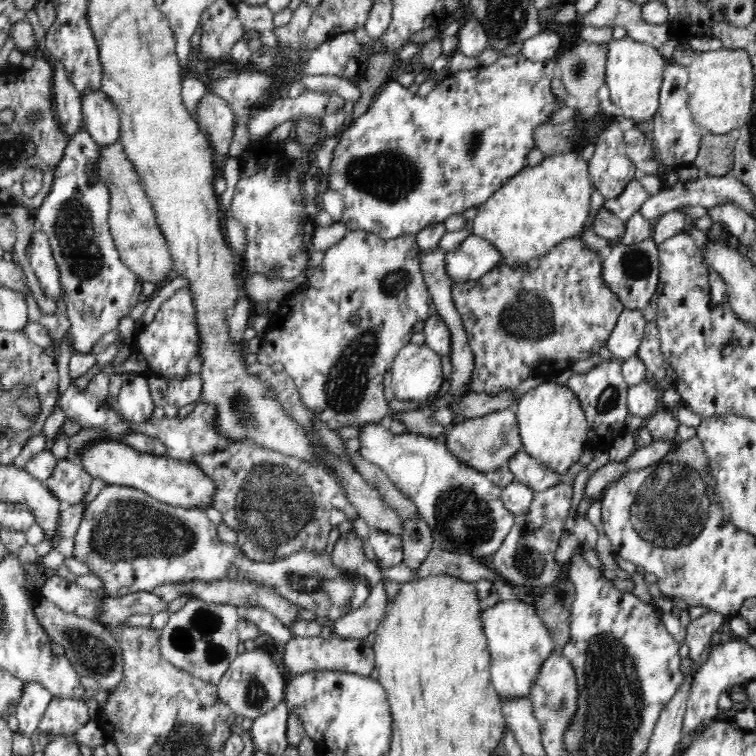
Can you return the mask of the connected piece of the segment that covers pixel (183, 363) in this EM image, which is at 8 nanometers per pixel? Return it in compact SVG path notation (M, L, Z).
M180 289L162 302L150 324L137 330L133 350L143 354L148 370L164 380L174 377L199 374L201 368L200 354L197 354L196 310L193 308L192 296L187 289Z

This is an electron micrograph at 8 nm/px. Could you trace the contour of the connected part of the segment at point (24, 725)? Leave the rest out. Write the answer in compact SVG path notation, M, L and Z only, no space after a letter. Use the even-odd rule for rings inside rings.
M26 682L22 688L22 698L15 711L18 719L17 732L31 738L32 733L38 728L49 702L54 697L39 682Z

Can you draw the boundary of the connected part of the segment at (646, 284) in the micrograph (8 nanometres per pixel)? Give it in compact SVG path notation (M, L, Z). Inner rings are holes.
M652 238L644 242L628 245L615 244L607 248L601 262L601 275L608 284L609 291L620 299L625 309L642 311L659 288L658 249Z

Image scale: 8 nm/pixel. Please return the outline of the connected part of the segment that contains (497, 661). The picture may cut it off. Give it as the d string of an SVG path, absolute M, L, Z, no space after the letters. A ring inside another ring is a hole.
M519 597L500 600L482 611L482 625L490 653L491 685L499 698L528 697L541 662L556 651L549 630L538 617L535 605Z

